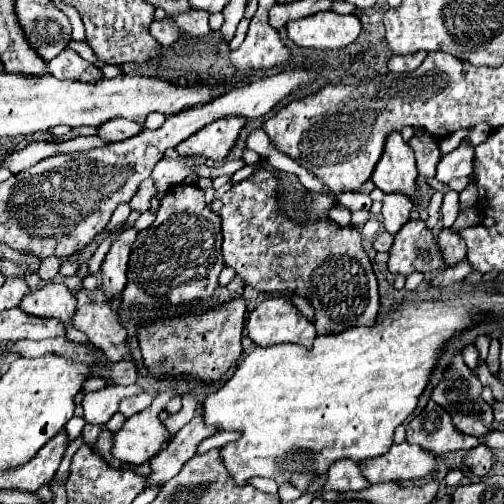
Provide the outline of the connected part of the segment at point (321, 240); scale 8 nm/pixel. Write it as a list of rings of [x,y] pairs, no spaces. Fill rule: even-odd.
[[[260,169],[252,177],[234,185],[230,191],[226,191],[224,195],[216,197],[210,203],[210,209],[222,219],[222,239],[224,239],[222,255],[224,255],[226,265],[236,269],[236,273],[242,277],[244,283],[252,285],[254,289],[262,293],[304,295],[316,309],[314,325],[316,325],[318,335],[332,335],[332,333],[344,331],[346,327],[356,327],[356,325],[374,325],[376,313],[380,307],[380,295],[378,295],[378,281],[372,271],[370,257],[360,245],[362,235],[354,231],[352,225],[340,227],[338,223],[330,219],[304,221],[304,223],[290,219],[276,207],[278,187],[280,187],[278,175],[266,169]]]

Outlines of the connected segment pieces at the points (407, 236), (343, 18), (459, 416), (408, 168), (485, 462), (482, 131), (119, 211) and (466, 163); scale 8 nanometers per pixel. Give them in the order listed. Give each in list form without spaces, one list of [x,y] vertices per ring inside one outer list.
[[[408,221],[394,239],[388,259],[388,271],[408,277],[410,273],[430,273],[444,265],[442,251],[434,249],[434,235],[424,221]]]
[[[320,11],[286,25],[288,39],[298,47],[308,49],[342,49],[356,41],[362,31],[362,23],[356,15],[338,15],[332,11]]]
[[[458,353],[458,355],[454,357],[452,367],[444,373],[442,383],[432,391],[432,399],[434,399],[438,405],[442,405],[444,409],[448,409],[448,413],[450,413],[454,425],[456,425],[462,433],[474,435],[474,437],[484,437],[484,435],[488,435],[490,431],[494,431],[494,427],[492,427],[494,417],[492,417],[492,407],[482,399],[480,393],[482,393],[482,383],[478,381],[476,375],[472,375],[472,371],[466,367],[462,355]]]
[[[390,133],[384,155],[374,169],[372,181],[384,193],[408,195],[414,203],[420,203],[416,191],[416,161],[412,157],[412,147],[404,143],[400,133]]]
[[[480,443],[472,451],[468,451],[464,457],[464,465],[478,477],[486,477],[490,473],[490,469],[494,467],[494,463],[496,461],[494,461],[492,449],[486,443]]]
[[[474,125],[470,129],[470,133],[468,133],[466,139],[470,141],[470,145],[480,145],[482,141],[488,139],[488,133],[490,133],[490,127],[488,125]]]
[[[128,203],[120,204],[114,211],[109,223],[106,225],[105,230],[114,230],[122,225],[131,213],[131,208]]]
[[[458,147],[438,163],[436,179],[448,183],[456,177],[470,177],[472,163],[474,163],[474,147]]]

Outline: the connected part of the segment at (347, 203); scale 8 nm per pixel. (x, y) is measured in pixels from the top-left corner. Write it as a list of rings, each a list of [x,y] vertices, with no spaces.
[[[338,193],[336,201],[342,203],[344,207],[348,207],[350,211],[360,211],[360,209],[368,211],[372,205],[370,195],[366,195],[366,193]]]

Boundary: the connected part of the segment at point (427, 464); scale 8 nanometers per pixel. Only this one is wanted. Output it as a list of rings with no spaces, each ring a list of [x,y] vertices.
[[[400,443],[392,445],[390,451],[382,457],[362,461],[360,471],[370,483],[402,483],[430,475],[434,471],[434,465],[436,457],[432,457],[432,453],[420,449],[418,445]]]

